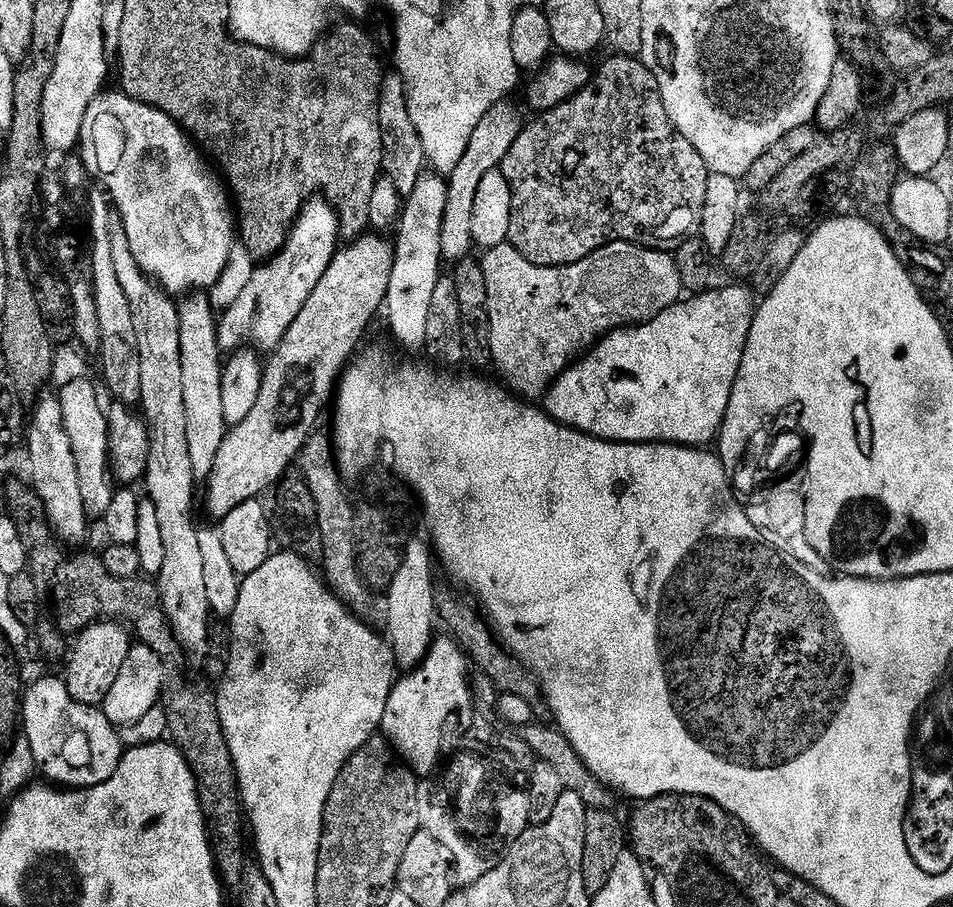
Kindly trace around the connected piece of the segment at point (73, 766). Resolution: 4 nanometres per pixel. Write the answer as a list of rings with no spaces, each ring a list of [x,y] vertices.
[[[59,675],[44,676],[27,685],[22,696],[22,734],[30,742],[30,750],[34,750],[34,762],[42,776],[44,772],[43,779],[69,790],[93,788],[109,780],[126,751],[117,725],[110,723],[99,707],[75,700]]]

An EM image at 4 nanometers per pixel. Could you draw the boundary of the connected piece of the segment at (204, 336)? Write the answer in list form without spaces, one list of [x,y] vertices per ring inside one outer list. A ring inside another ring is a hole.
[[[192,294],[179,305],[180,309],[180,345],[182,346],[182,395],[186,406],[186,443],[190,445],[190,470],[198,482],[207,481],[210,470],[218,458],[218,449],[222,447],[224,436],[228,433],[229,424],[222,414],[222,374],[224,364],[216,325],[217,313],[207,295]]]

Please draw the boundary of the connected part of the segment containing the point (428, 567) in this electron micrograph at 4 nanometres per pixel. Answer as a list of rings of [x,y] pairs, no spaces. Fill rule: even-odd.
[[[409,539],[404,545],[402,566],[398,566],[398,574],[394,574],[394,582],[390,582],[390,586],[386,589],[388,609],[390,610],[386,639],[391,647],[392,656],[396,659],[396,667],[400,670],[411,670],[418,667],[432,648],[434,639],[432,631],[435,630],[436,624],[438,628],[438,617],[436,615],[438,591],[436,592],[436,584],[432,581],[432,564],[434,568],[434,552],[430,547],[429,541],[427,539]]]

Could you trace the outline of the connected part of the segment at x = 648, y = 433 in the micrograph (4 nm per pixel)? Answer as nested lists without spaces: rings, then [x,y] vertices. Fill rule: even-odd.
[[[747,287],[744,288],[720,288],[717,292],[705,290],[691,298],[681,299],[674,306],[662,310],[662,314],[647,320],[645,324],[617,328],[616,331],[609,332],[587,355],[577,360],[572,367],[552,381],[551,388],[542,400],[544,411],[559,424],[564,424],[568,428],[577,428],[587,436],[597,436],[599,440],[611,440],[614,444],[682,444],[685,448],[699,449],[701,446],[708,446],[711,440],[713,443],[719,437],[720,427],[724,425],[726,406],[730,406],[730,390],[734,390],[742,354],[746,350],[746,338],[750,334],[752,325],[754,296]]]

